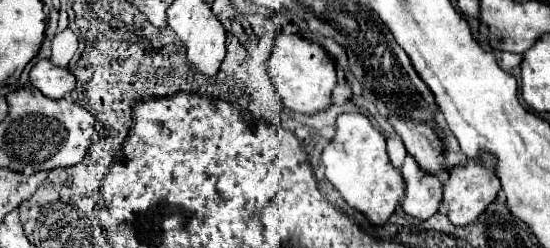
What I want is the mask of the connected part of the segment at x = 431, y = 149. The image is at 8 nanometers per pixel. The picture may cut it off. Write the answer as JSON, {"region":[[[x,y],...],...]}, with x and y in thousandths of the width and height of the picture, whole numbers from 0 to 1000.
{"region":[[[718,480],[715,520],[733,560],[740,617],[762,657],[773,698],[798,706],[813,681],[809,593],[784,512],[755,488]]]}

